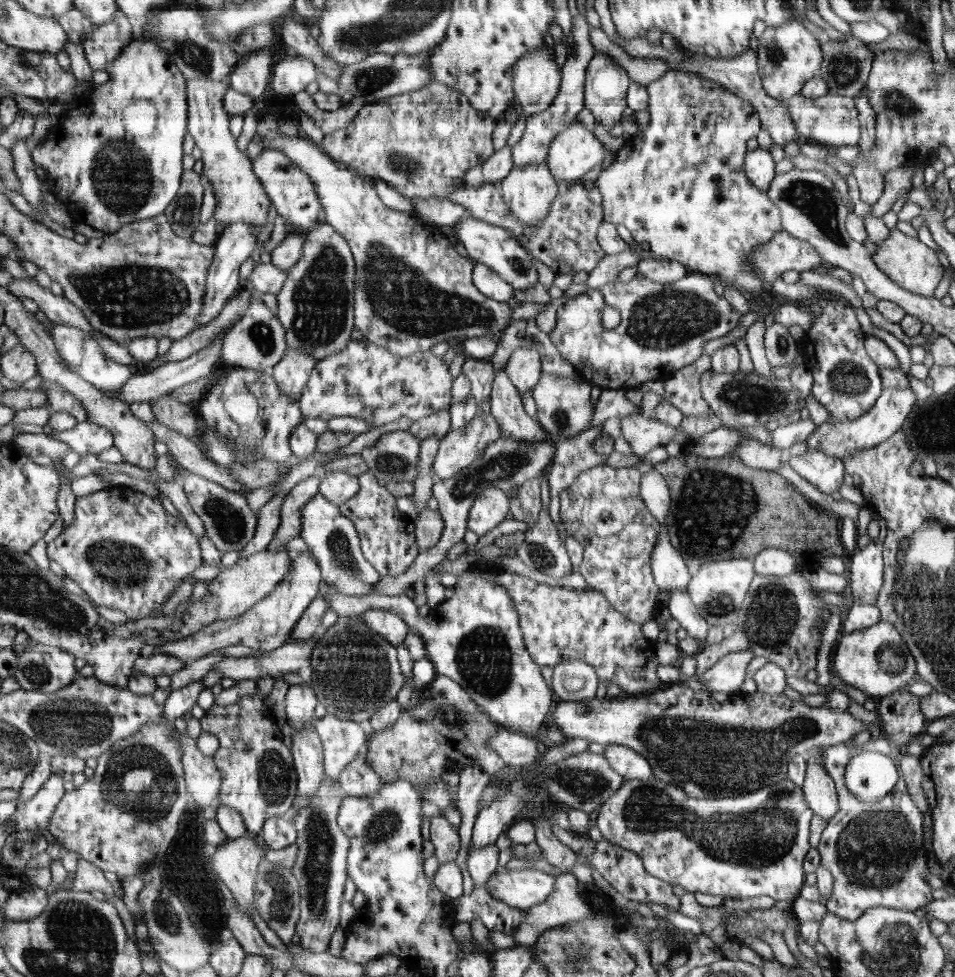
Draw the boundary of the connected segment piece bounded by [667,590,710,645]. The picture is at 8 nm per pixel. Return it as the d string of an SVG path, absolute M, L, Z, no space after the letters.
M670 590L670 593L667 607L672 618L680 624L681 628L688 632L690 637L699 640L700 643L705 645L710 626L700 616L696 605L691 601L689 593L686 590Z

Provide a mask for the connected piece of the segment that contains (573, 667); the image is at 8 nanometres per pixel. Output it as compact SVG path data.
M567 661L553 669L552 690L562 701L580 702L596 697L600 679L594 667L584 661Z

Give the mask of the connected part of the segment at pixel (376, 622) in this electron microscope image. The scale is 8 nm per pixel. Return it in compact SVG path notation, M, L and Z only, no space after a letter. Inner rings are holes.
M372 608L364 612L362 621L378 635L382 635L388 643L395 648L403 645L406 635L409 632L409 627L400 616L386 610L378 610Z

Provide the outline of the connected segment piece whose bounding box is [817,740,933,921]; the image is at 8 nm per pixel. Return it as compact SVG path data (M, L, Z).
M852 741L824 748L822 766L824 772L835 782L839 798L839 812L836 813L821 834L819 845L821 865L825 866L833 876L833 891L826 904L827 910L846 920L854 921L865 910L882 906L890 909L904 909L916 912L933 900L932 887L928 883L928 863L926 850L922 845L923 810L911 799L907 784L898 779L896 788L876 802L864 802L849 792L845 783L845 768L854 755L864 752L866 746L852 746Z

